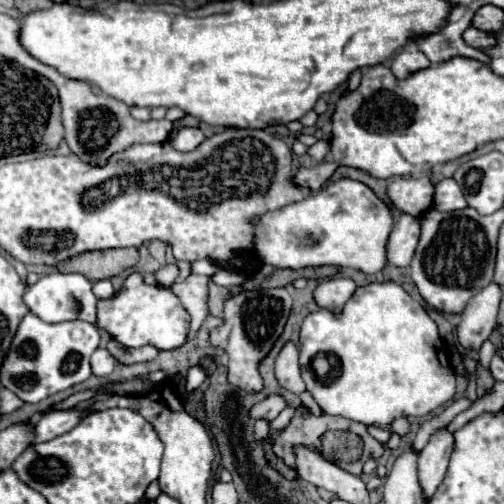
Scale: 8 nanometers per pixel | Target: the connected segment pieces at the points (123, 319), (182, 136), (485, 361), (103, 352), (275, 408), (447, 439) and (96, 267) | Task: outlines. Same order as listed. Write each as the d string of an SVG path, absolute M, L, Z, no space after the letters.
M132 272L130 276L126 276L122 288L112 298L98 300L96 326L108 332L126 348L140 348L150 344L158 350L176 350L188 338L190 314L182 308L180 300L170 288L158 284L150 286L138 272Z
M180 128L178 136L172 140L172 146L182 152L194 150L200 142L204 142L204 132L200 128Z
M486 340L479 350L479 363L484 366L484 368L489 369L491 359L495 355L495 352L494 345L489 340Z
M98 348L92 354L92 374L96 376L110 376L116 364L116 358L106 348Z
M270 394L266 396L264 400L260 400L252 410L250 410L250 416L252 418L264 418L264 420L272 420L276 418L284 408L286 408L286 400L280 396L280 394Z
M438 430L426 448L420 452L418 458L418 478L420 478L420 488L424 494L424 502L428 502L434 492L438 490L440 482L444 480L448 458L452 454L452 434L446 430Z
M116 248L116 250L98 250L98 252L84 252L80 256L68 258L58 264L62 272L80 272L90 282L112 278L122 274L124 270L136 266L140 260L138 248Z

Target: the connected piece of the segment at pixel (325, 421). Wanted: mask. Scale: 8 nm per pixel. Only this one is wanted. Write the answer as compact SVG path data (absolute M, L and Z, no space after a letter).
M306 406L296 408L290 424L280 434L276 434L272 450L278 458L284 460L286 466L296 470L296 460L294 460L296 454L292 454L292 450L296 450L296 446L300 446L302 442L310 442L308 438L320 438L326 430L350 430L358 434L364 442L370 442L366 444L366 452L370 458L380 458L384 452L384 446L368 434L366 424L360 424L342 416L330 416L326 412L316 416Z

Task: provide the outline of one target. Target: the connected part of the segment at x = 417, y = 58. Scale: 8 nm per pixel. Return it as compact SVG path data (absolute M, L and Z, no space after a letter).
M402 50L402 52L398 52L398 54L394 56L392 74L394 74L398 80L404 80L404 78L408 78L410 74L414 74L414 72L418 72L418 70L424 70L424 68L428 68L428 66L430 66L430 62L428 62L428 58L426 58L420 50L414 50L414 52Z

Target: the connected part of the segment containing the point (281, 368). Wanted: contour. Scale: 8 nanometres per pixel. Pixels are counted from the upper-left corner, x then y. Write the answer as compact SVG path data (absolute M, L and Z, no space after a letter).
M286 342L284 348L280 350L276 358L276 378L286 390L294 394L306 390L304 380L300 376L300 350L294 342Z

